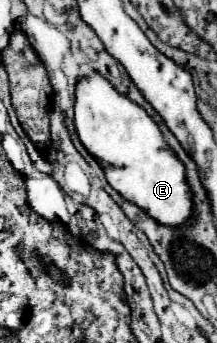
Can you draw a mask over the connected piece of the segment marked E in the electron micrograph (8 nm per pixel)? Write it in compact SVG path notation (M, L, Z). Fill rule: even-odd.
M97 71L81 75L75 83L75 131L83 147L101 165L109 185L127 201L149 211L149 215L153 215L153 219L157 219L161 225L177 227L189 221L193 201L189 195L189 185L185 183L185 167L173 155L173 149L163 141L163 133L159 131L157 123L145 113L145 109L127 99L125 95L117 93L115 87Z

